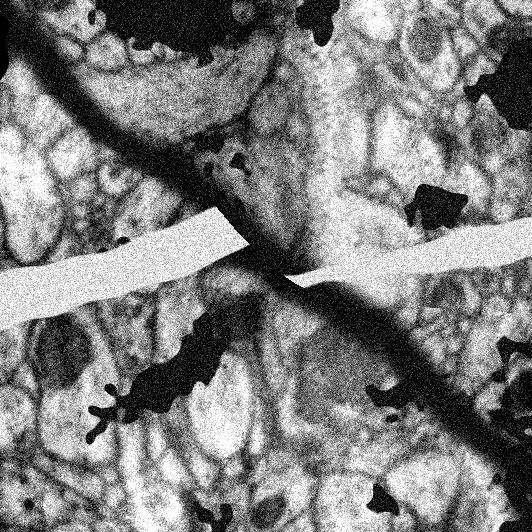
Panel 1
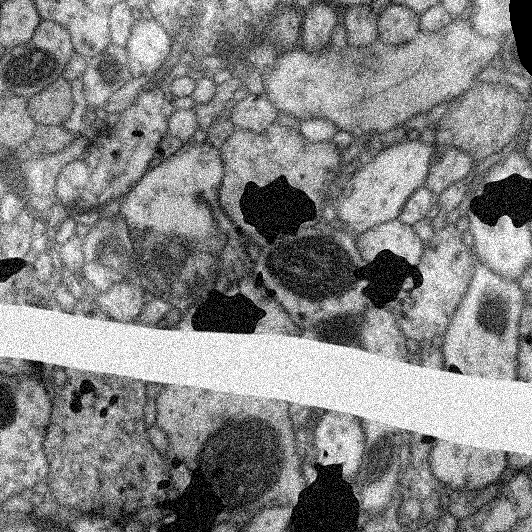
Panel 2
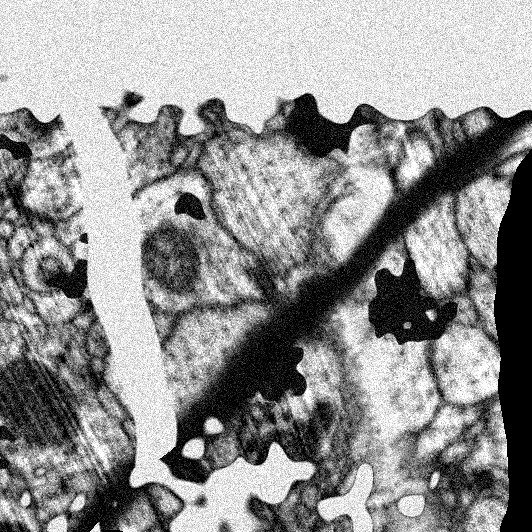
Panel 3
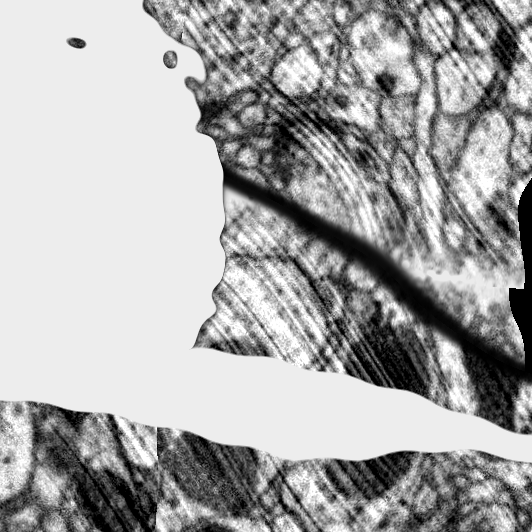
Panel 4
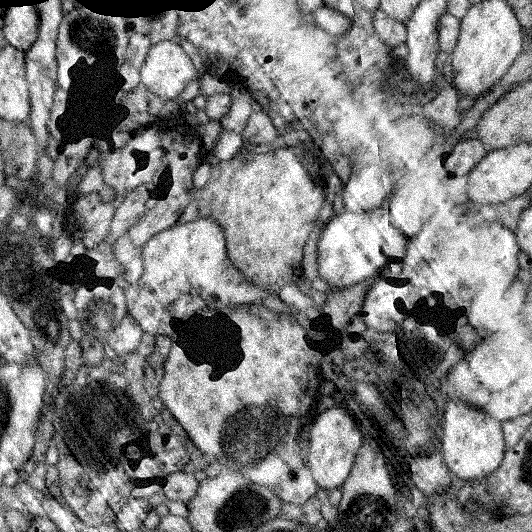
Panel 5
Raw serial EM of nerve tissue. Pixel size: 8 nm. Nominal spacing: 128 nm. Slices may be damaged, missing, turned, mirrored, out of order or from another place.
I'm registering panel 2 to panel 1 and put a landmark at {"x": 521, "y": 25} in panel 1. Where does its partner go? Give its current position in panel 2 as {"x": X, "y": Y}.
{"x": 15, "y": 56}

